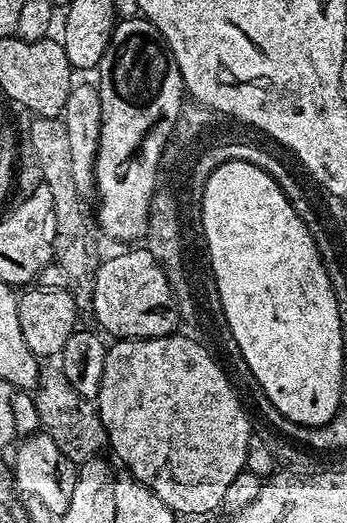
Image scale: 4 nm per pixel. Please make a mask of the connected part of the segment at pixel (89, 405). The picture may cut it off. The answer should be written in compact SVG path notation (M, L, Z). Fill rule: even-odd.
M45 367L39 373L34 399L37 412L40 413L41 427L52 436L56 446L68 456L70 462L84 463L92 457L97 457L102 448L105 449L108 439L97 409L89 399L80 397L68 384L68 378L59 367L48 369Z

